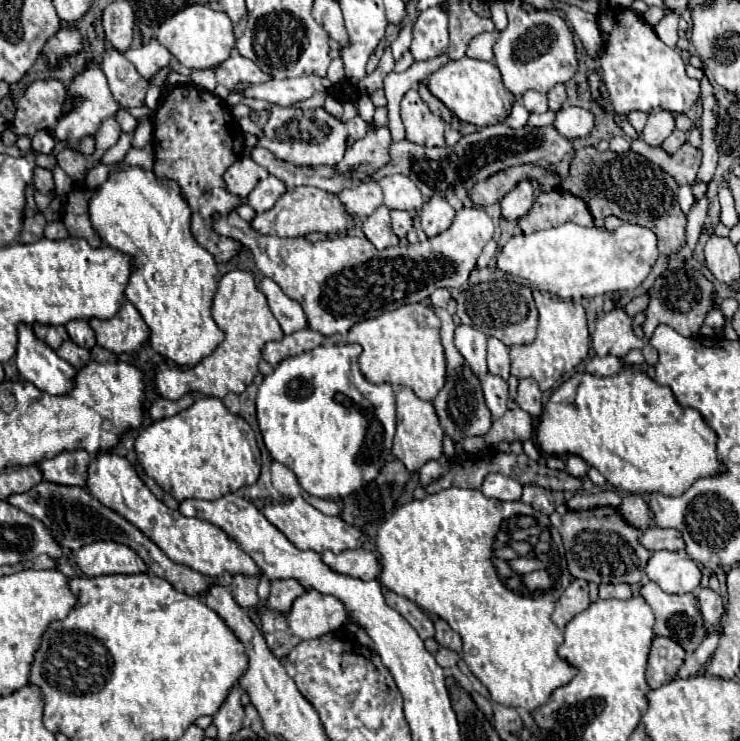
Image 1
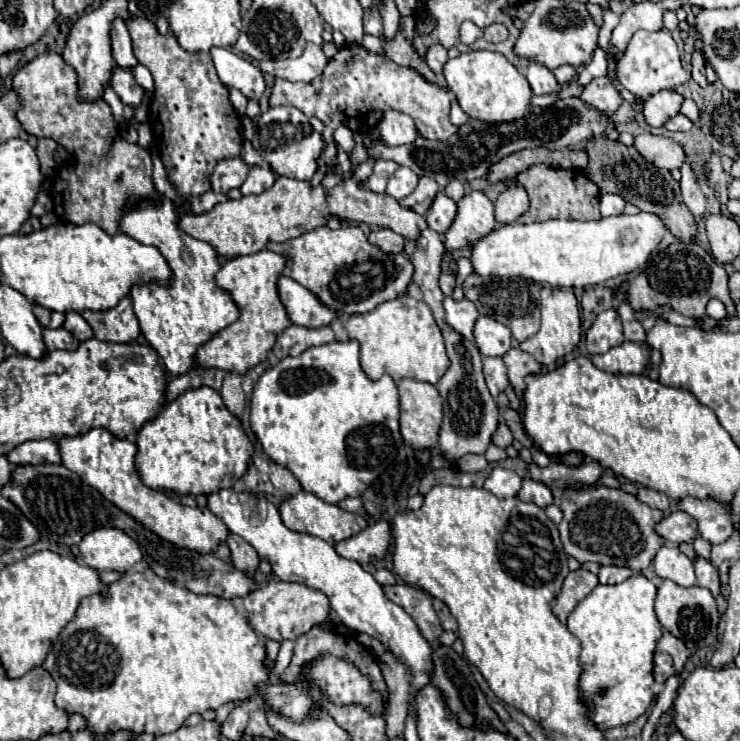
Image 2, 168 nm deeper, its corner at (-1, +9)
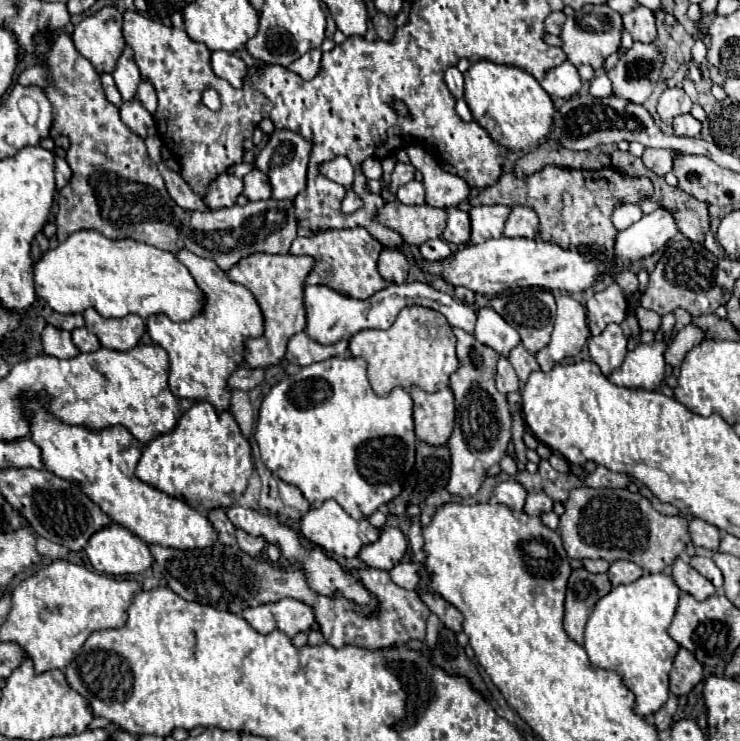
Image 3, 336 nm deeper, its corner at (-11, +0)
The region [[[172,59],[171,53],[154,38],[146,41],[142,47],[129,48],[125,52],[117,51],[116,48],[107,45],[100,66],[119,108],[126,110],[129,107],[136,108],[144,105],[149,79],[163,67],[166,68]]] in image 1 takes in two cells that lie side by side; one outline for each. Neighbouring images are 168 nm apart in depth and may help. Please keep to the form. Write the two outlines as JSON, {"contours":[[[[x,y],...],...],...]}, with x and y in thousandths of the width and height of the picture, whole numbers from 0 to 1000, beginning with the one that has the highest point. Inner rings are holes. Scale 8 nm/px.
{"contours":[[[[211,51],[197,55],[195,62],[185,66],[172,66],[169,76],[197,108],[204,107],[220,90],[224,92],[234,80],[231,72]]],[[[145,61],[135,89],[162,147],[195,142],[201,108],[186,99],[180,85],[170,78],[169,70]]]]}

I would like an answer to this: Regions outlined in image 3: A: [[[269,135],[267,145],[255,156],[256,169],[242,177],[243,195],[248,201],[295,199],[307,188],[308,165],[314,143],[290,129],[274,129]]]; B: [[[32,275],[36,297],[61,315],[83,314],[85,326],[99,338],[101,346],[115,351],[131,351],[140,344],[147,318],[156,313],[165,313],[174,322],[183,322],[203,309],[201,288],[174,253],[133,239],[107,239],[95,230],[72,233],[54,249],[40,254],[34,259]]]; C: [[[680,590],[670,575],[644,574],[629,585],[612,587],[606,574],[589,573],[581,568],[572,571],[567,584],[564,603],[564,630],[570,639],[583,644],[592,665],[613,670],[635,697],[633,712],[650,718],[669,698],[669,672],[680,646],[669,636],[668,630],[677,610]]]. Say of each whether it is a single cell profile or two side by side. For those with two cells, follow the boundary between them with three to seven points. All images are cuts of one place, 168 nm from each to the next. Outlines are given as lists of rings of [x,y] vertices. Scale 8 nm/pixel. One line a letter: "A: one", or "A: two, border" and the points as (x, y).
A: two, border (256, 169), (258, 168), (268, 178), (271, 187), (271, 197)
B: two, border (82, 313), (91, 307), (103, 316), (119, 317), (134, 313), (139, 314), (145, 320)
C: two, border (612, 587), (592, 608), (584, 624), (582, 643)

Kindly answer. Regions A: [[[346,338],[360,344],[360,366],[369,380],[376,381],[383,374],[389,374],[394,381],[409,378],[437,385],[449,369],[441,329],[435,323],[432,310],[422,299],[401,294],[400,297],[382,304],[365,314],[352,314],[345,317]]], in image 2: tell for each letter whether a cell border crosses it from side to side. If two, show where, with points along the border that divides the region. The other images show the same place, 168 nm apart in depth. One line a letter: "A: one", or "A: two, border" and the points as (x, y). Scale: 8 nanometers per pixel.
A: one

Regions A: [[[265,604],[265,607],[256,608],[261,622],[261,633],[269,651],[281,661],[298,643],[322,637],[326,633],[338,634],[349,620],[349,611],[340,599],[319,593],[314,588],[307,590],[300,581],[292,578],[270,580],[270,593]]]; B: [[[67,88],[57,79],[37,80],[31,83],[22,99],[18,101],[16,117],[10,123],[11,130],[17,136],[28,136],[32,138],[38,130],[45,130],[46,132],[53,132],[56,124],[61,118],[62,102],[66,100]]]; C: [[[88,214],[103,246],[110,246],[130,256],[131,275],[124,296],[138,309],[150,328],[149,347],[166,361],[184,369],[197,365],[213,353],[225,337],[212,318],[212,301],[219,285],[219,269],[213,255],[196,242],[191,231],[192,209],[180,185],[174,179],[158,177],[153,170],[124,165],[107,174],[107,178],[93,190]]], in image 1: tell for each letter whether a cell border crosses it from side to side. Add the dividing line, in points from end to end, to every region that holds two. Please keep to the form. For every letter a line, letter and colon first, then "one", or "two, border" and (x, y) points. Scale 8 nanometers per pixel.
A: two, border (306, 589), (287, 612), (279, 612), (265, 607)
B: one
C: one

